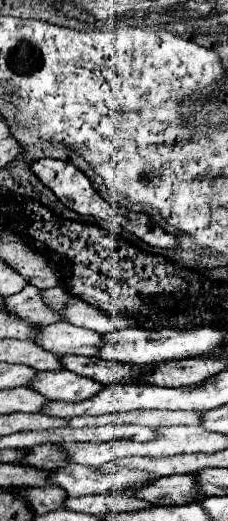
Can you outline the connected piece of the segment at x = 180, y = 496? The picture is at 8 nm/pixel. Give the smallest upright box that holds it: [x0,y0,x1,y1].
[135,475,197,505]

